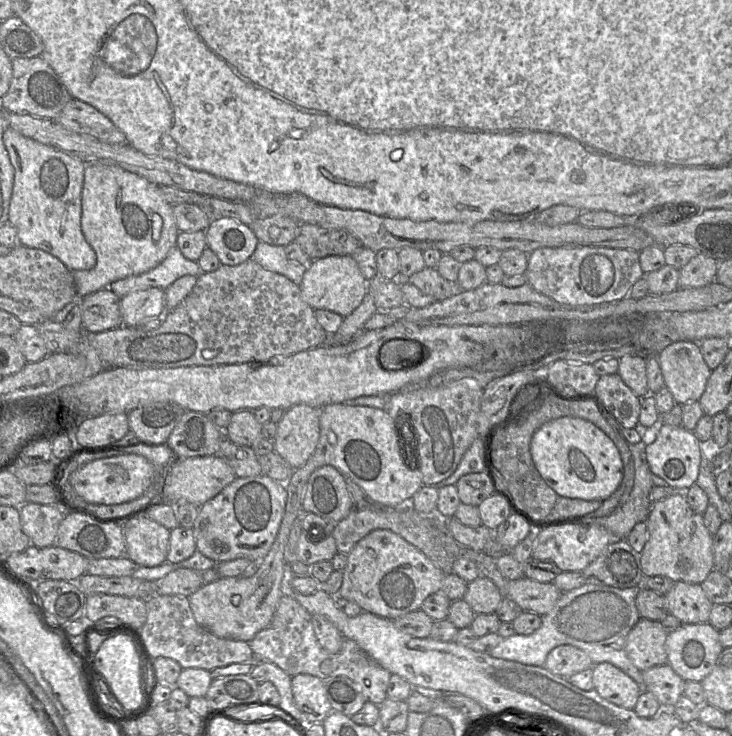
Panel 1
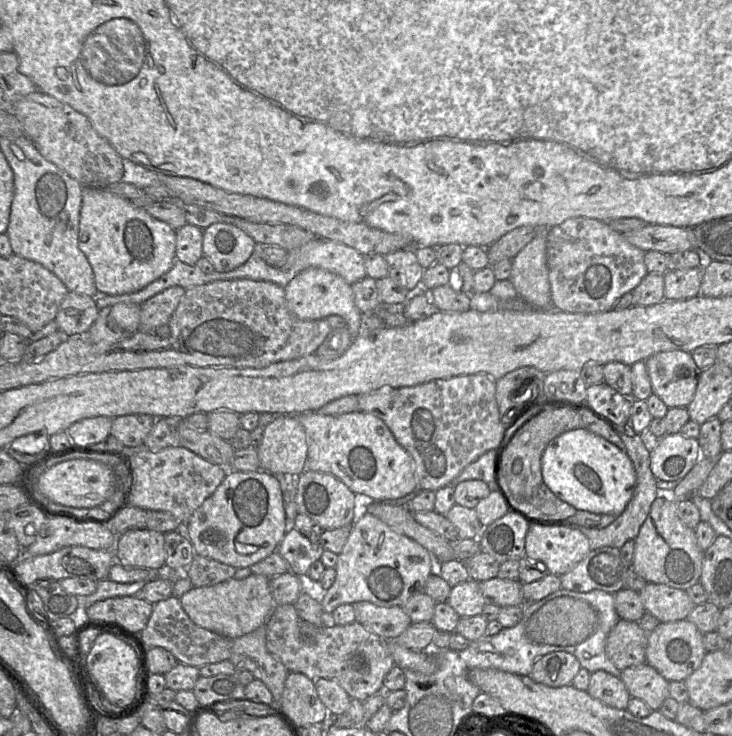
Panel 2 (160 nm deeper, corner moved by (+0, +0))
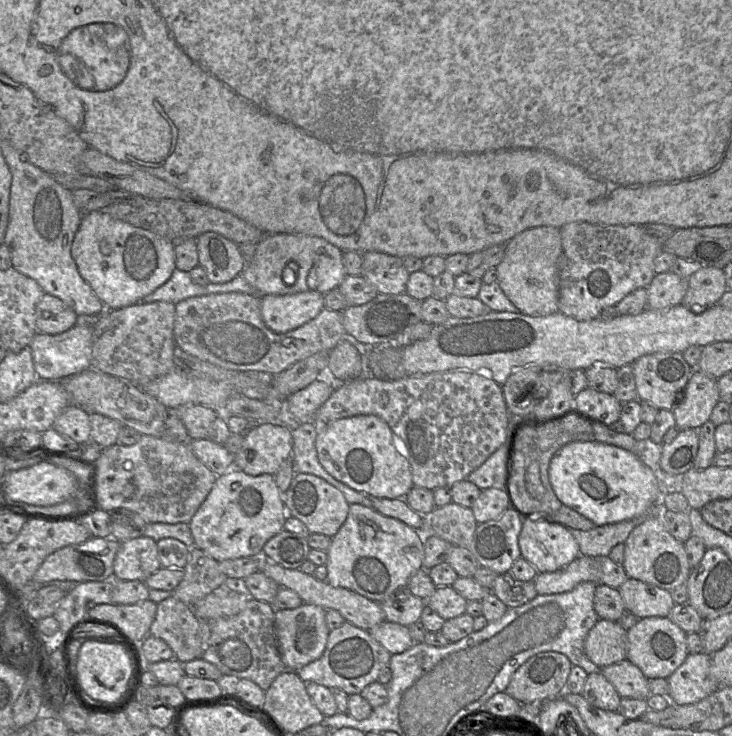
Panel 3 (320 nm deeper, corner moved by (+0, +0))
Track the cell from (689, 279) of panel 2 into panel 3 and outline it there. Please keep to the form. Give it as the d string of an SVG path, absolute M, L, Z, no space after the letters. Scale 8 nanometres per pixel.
M672 271L658 273L647 287L647 308L668 309L682 304L688 289L688 279Z

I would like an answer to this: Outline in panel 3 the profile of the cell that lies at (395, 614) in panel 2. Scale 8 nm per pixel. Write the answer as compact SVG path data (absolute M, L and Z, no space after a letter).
M270 560L263 561L263 572L273 579L281 588L288 588L296 592L303 603L317 605L325 610L336 610L346 620L361 629L369 631L372 627L387 621L380 603L372 601L361 594L341 587L334 587L328 581L320 581L313 575L308 575L299 569L287 569Z

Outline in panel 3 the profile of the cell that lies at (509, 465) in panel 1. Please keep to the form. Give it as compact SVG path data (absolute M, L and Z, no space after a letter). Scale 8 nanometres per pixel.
M574 414L566 415L538 429L524 427L518 433L510 480L510 493L512 501L520 510L553 514L562 506L551 487L548 468L552 456L562 446L574 441L595 441L593 424Z

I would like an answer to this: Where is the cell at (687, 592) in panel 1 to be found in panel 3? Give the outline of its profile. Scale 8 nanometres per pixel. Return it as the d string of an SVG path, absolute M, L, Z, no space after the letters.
M627 578L618 588L625 610L639 619L646 617L668 617L674 606L670 591L640 580Z

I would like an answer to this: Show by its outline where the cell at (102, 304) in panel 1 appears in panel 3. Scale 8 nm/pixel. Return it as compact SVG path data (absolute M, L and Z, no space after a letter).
M44 294L36 305L35 324L39 333L56 335L77 325L78 315L61 299Z

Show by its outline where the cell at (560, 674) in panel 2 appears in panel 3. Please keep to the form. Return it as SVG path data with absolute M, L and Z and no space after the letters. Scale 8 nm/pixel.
M538 653L515 671L506 693L520 704L541 704L564 693L571 668L562 653Z

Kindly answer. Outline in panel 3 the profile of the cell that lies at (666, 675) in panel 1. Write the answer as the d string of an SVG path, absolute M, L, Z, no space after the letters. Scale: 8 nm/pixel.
M625 659L600 669L621 698L646 700L650 696L649 679L629 660Z

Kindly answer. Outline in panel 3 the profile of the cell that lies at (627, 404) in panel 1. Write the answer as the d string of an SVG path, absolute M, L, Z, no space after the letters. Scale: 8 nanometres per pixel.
M586 387L574 398L574 408L592 422L610 425L620 420L622 403L613 394Z

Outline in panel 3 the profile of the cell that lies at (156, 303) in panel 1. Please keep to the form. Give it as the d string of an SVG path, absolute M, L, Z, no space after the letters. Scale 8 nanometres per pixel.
M76 325L66 332L48 335L37 333L29 344L34 369L39 380L58 381L92 367L93 327Z

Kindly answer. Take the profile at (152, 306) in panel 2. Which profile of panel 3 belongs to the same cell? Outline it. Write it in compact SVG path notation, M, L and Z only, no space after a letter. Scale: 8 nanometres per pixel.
M165 301L133 304L116 310L106 308L92 328L92 368L111 376L127 379L138 386L146 385L166 375L175 367L173 360L176 347L174 339L175 315L176 305Z

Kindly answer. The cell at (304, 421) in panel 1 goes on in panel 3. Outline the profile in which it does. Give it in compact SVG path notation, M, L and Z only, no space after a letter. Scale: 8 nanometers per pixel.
M263 423L244 437L241 449L234 455L234 467L251 476L275 475L279 468L291 460L293 451L292 430L286 426Z

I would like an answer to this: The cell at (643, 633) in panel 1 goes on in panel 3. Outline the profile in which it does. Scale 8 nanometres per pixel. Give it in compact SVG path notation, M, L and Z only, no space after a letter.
M598 619L584 640L586 656L599 668L627 659L627 631L616 621Z

